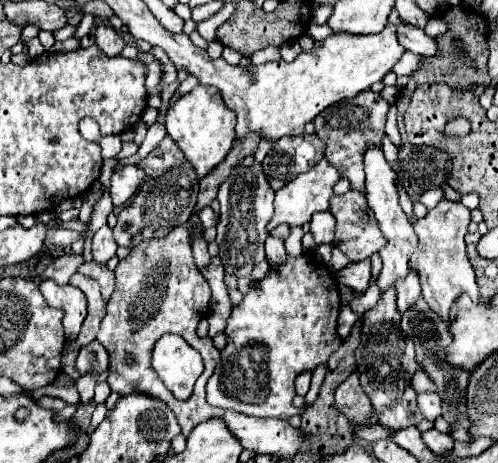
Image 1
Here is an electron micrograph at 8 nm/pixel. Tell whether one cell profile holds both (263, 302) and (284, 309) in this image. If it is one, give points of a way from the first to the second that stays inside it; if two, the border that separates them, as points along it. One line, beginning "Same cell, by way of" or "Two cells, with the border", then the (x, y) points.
Same cell, by way of (273, 304)

